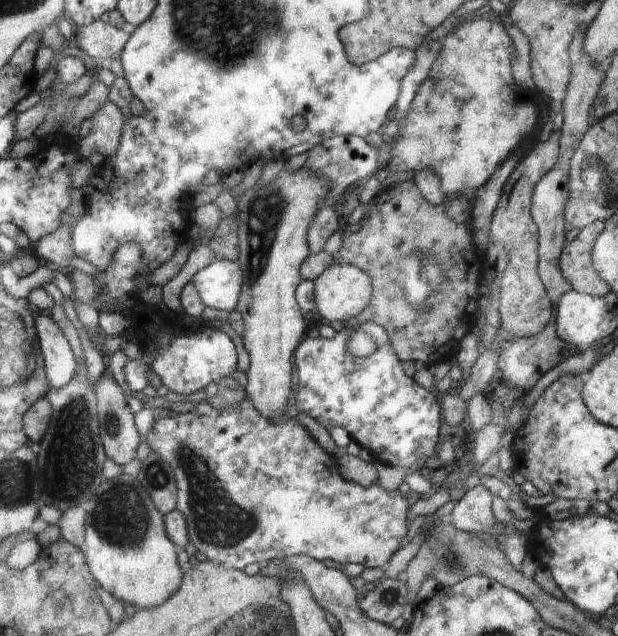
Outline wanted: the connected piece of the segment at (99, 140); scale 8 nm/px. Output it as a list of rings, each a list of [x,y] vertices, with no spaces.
[[[107,101],[93,116],[91,133],[79,141],[80,155],[87,157],[93,150],[105,157],[116,155],[125,120],[124,113],[113,102]]]

